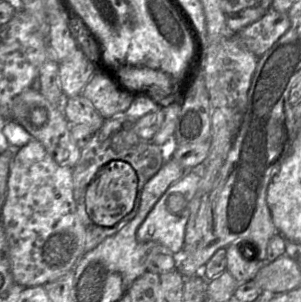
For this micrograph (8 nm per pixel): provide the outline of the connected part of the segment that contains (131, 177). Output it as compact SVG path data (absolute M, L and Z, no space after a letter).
M114 160L101 167L95 180L88 185L84 199L86 211L93 223L103 227L119 223L133 208L137 183L135 170L126 162Z

